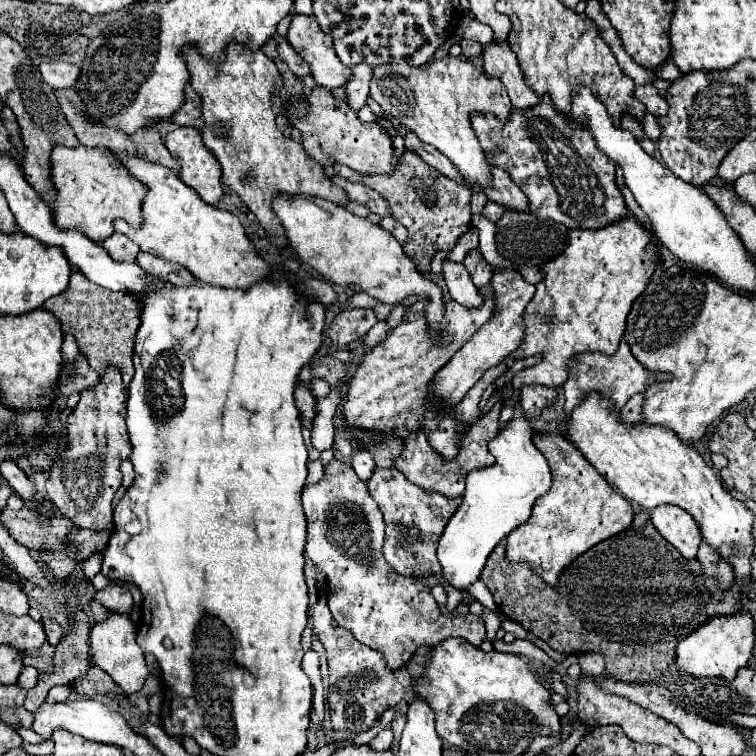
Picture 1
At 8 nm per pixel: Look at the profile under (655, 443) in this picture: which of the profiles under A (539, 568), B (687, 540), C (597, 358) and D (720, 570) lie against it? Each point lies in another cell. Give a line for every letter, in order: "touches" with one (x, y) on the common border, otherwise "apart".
A: touches (595, 468)
B: touches (685, 512)
C: touches (597, 394)
D: touches (721, 558)

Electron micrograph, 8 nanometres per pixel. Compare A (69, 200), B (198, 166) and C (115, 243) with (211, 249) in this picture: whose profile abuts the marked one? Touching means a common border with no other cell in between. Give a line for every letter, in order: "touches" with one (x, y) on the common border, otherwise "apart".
A: touches (143, 201)
B: touches (196, 192)
C: touches (129, 239)

